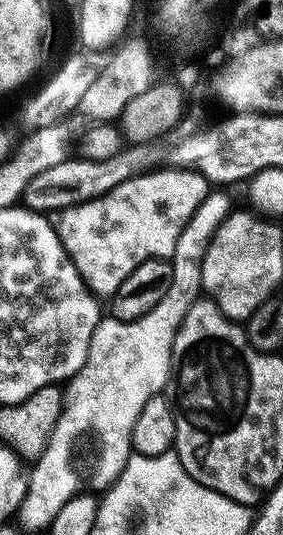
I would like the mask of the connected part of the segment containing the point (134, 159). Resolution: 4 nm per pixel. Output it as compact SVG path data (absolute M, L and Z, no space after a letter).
M126 145L111 160L87 160L80 156L66 157L65 161L39 172L25 188L23 202L30 210L38 212L60 212L80 202L95 200L111 188L123 184L128 178L136 178L153 156L148 145Z

